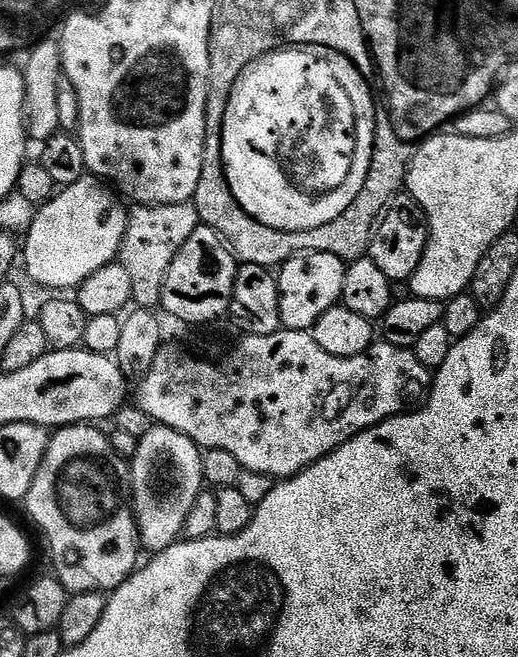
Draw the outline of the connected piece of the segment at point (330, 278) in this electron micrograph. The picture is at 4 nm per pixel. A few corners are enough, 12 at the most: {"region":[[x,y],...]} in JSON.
{"region":[[345,261],[279,265],[281,322],[306,332],[342,300]]}

